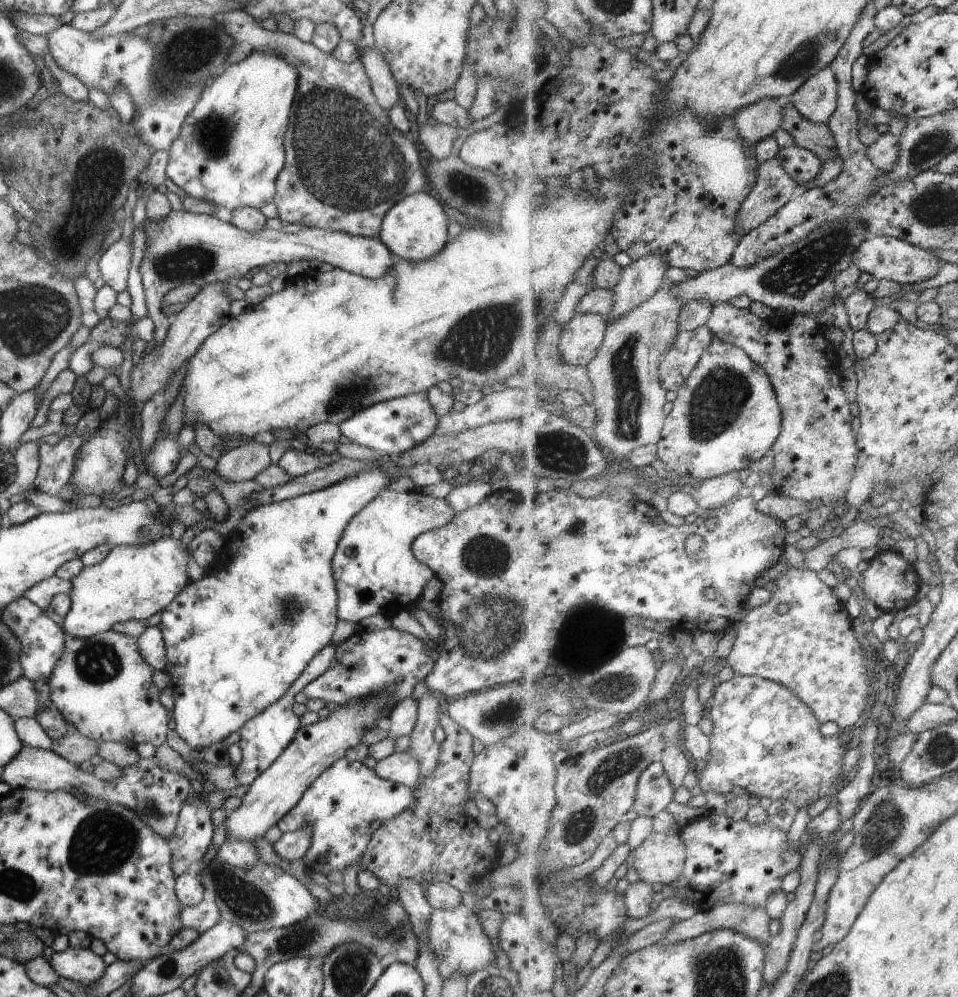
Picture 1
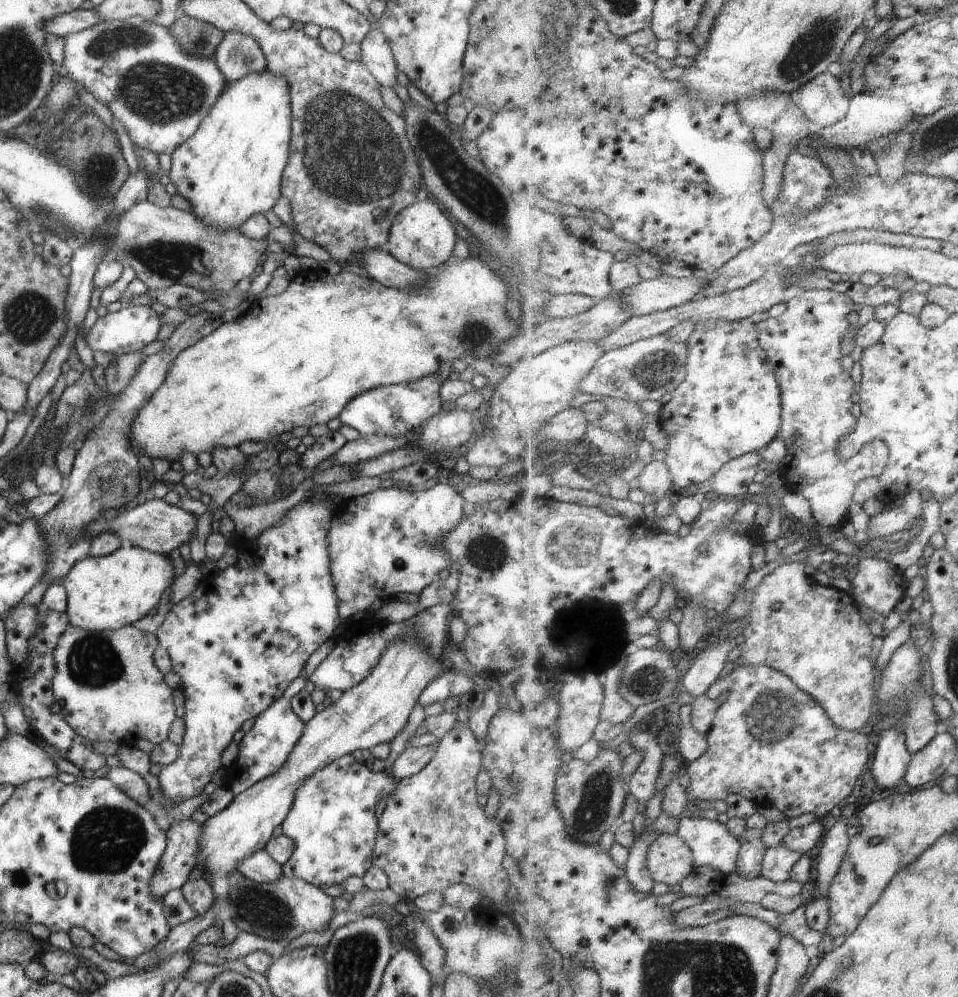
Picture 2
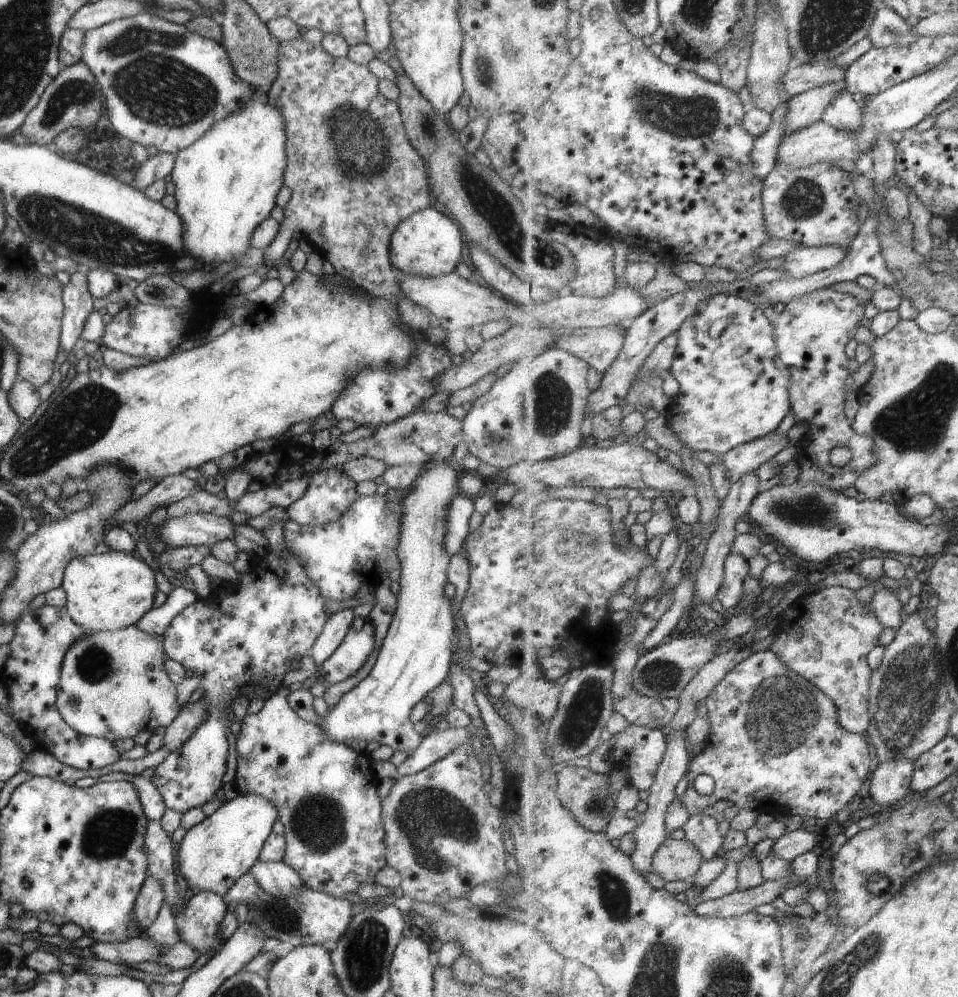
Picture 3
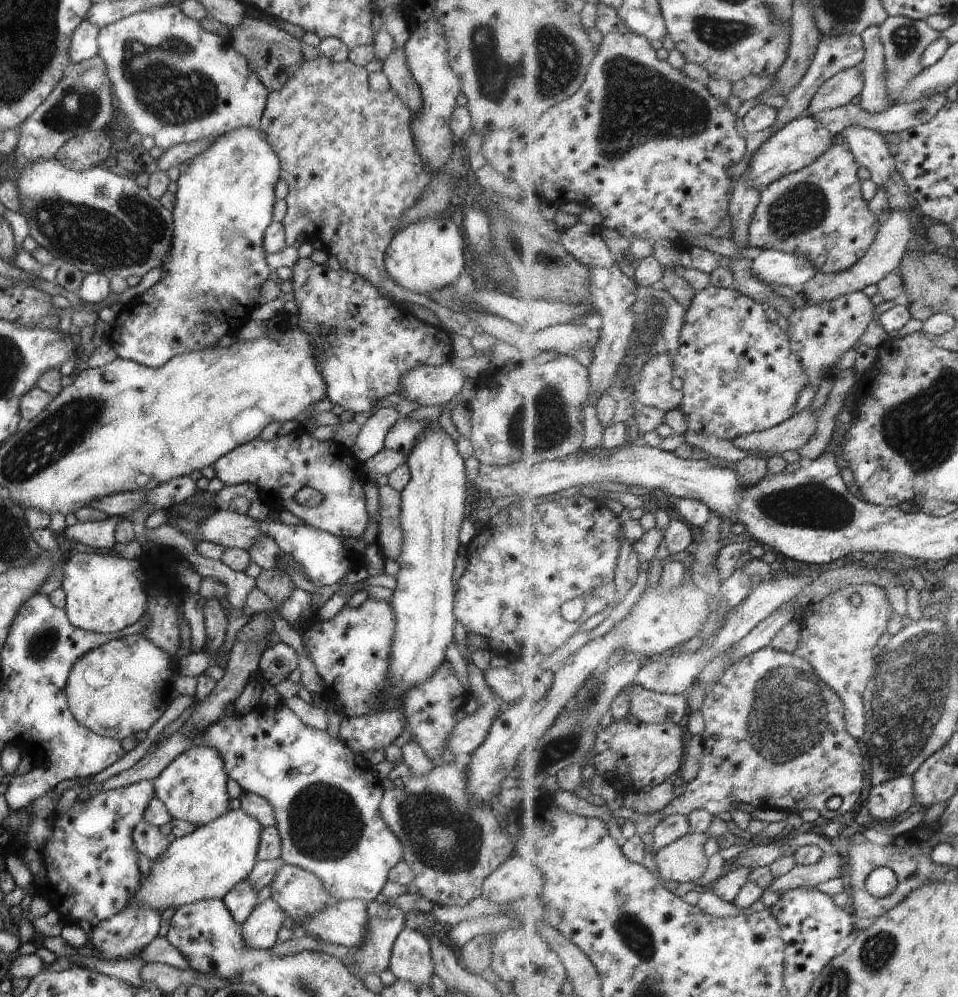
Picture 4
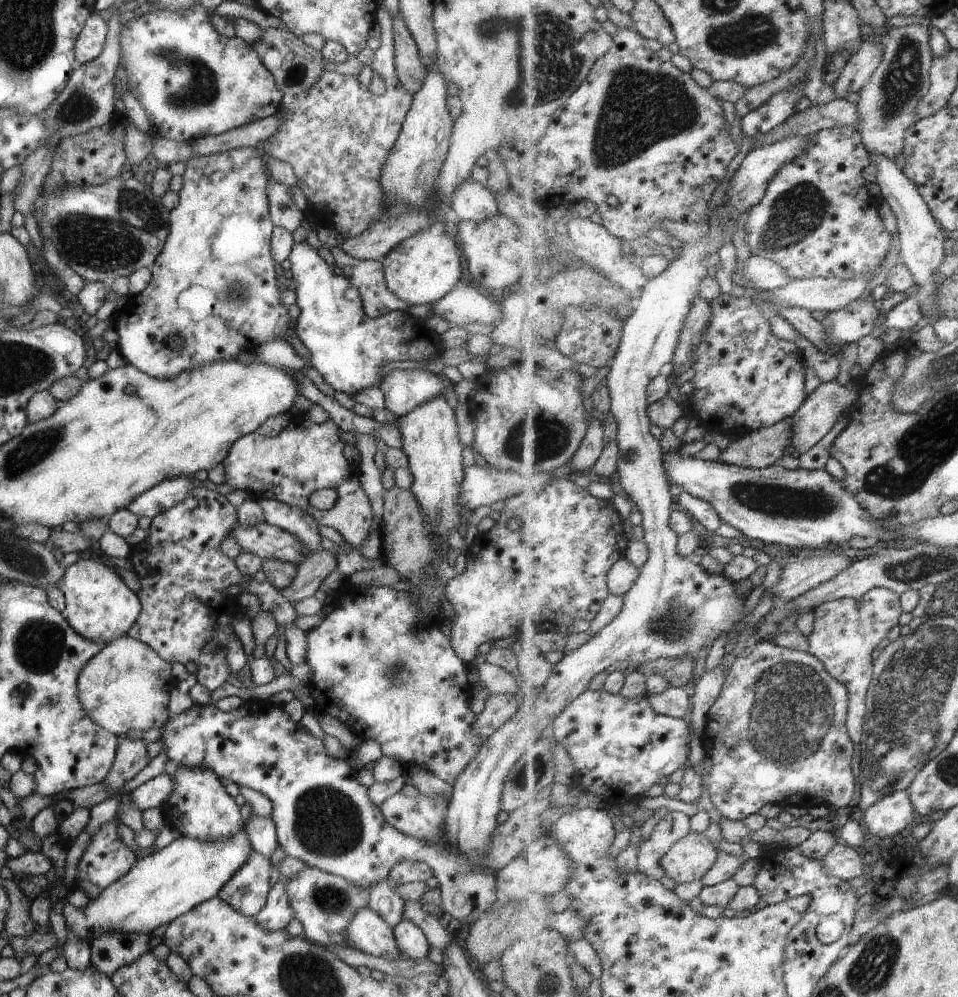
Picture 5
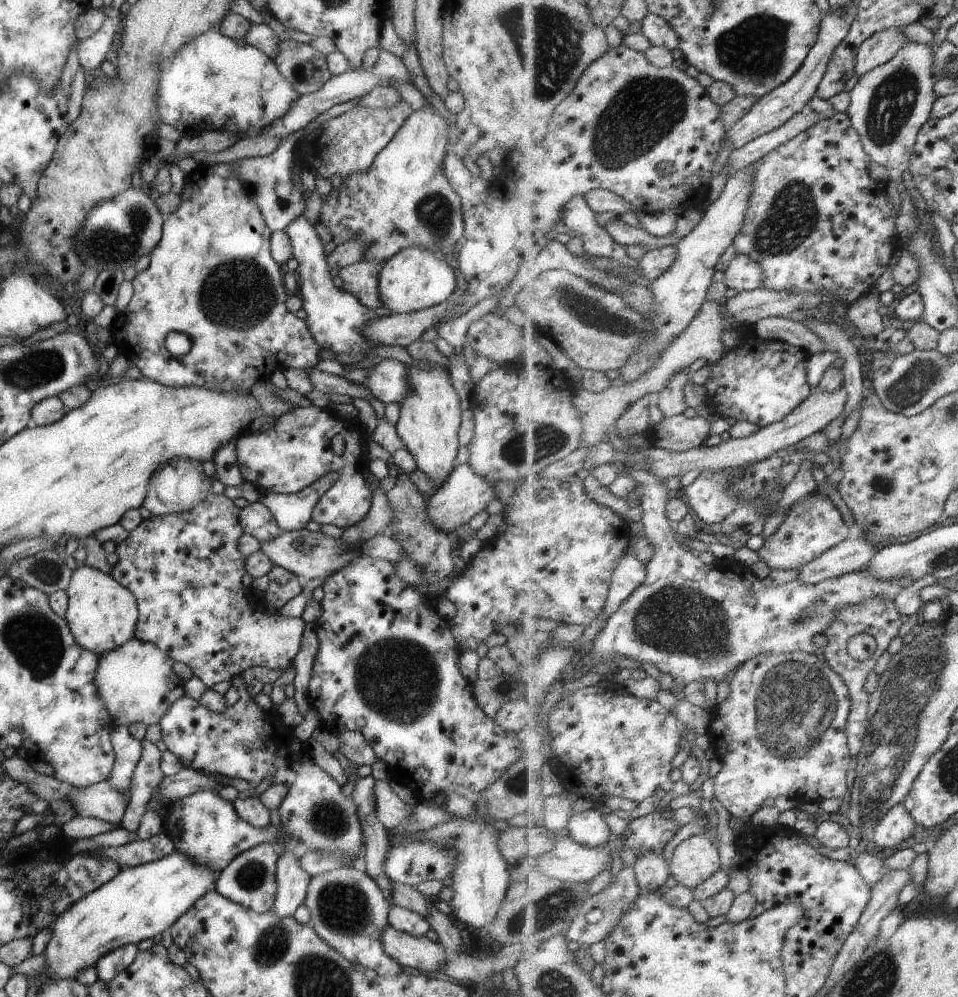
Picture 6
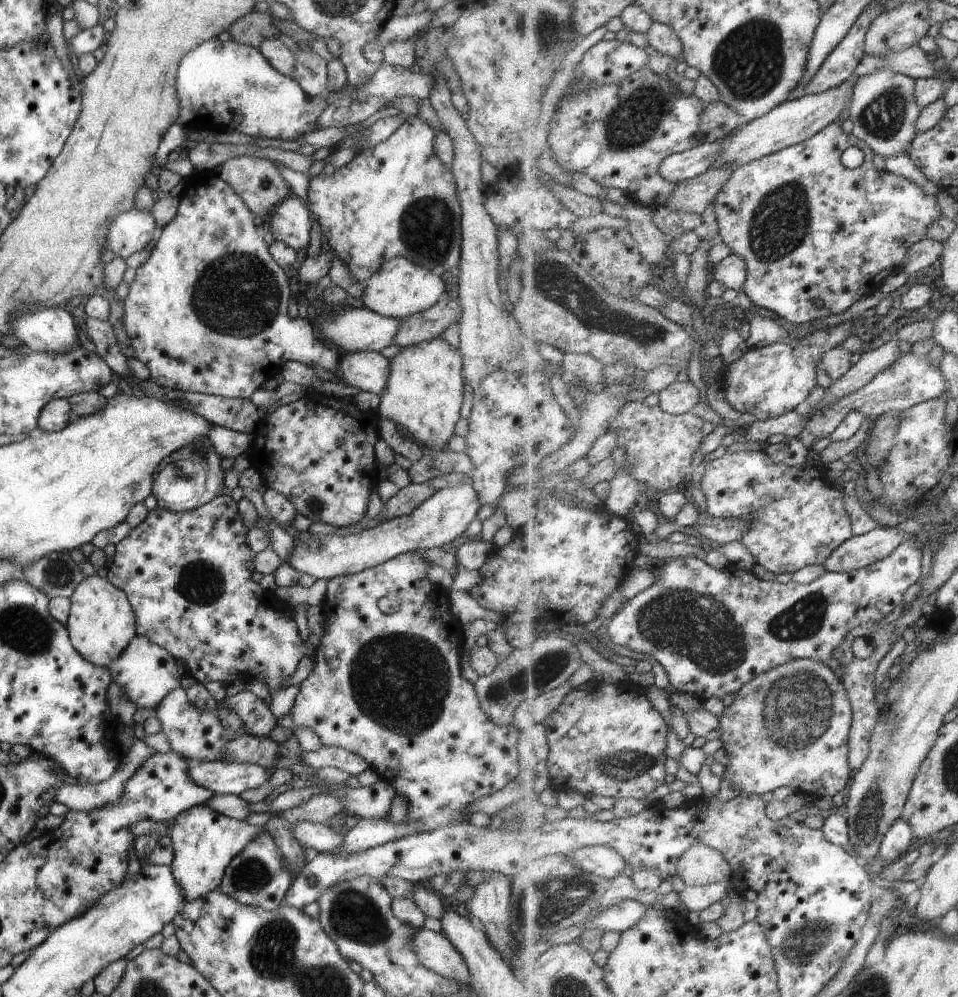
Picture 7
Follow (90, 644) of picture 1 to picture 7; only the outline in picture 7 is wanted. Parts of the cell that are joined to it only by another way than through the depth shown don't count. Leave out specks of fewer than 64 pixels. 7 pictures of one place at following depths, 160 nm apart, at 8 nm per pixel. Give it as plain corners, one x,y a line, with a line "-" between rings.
135,635
107,669
111,682
115,682
123,694
135,704
136,708
155,709
156,704
171,689
179,687
181,672
175,665
176,659
146,636

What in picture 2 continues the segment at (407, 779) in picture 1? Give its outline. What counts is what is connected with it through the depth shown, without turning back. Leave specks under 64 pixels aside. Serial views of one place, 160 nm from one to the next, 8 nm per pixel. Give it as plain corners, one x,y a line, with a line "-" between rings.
435,742
421,747
406,746
404,751
394,760
389,774
395,780
399,780
419,772
433,758
437,745
438,743

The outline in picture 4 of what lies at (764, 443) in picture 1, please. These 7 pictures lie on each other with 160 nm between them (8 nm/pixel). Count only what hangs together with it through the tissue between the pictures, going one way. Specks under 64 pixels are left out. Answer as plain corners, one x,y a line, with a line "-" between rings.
709,286
696,294
692,305
686,310
679,334
680,347
674,358
674,376
680,377
683,382
681,390
684,395
679,409
687,423
687,430
732,441
773,428
796,413
797,398
810,378
792,349
789,336
767,318
766,307
728,287

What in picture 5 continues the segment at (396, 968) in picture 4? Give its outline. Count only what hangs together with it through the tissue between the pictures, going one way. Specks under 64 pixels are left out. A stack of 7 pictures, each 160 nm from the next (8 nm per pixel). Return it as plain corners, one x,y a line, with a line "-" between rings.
402,918
392,926
395,944
401,959
420,959
429,950
429,945
423,931
411,919

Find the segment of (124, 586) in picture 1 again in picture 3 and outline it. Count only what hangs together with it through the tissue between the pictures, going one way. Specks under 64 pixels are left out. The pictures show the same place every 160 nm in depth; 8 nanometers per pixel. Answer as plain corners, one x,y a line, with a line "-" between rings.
107,551
91,553
72,558
64,568
60,587
65,591
67,609
71,620
88,631
116,631
120,628
135,625
135,622
153,606
155,582
153,571
137,557
124,554
124,551

